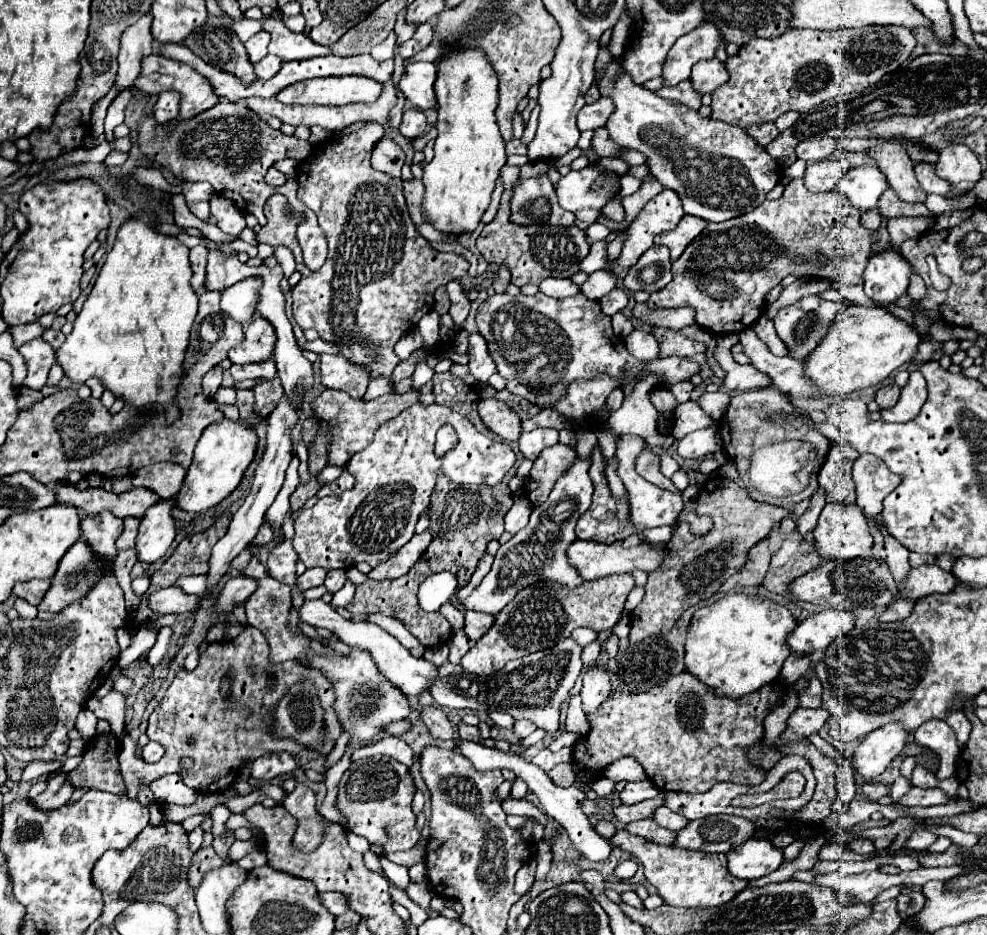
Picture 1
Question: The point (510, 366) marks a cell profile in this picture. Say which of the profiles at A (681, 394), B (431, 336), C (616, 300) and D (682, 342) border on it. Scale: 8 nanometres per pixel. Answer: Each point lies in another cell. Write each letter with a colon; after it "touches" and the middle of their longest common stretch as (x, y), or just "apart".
A: touches (679, 382)
B: apart
C: touches (602, 310)
D: touches (675, 355)

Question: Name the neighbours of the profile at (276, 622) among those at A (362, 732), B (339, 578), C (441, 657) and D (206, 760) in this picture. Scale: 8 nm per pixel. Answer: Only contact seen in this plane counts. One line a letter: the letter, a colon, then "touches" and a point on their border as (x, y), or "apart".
A: touches (309, 658)
B: apart
C: apart
D: touches (260, 631)

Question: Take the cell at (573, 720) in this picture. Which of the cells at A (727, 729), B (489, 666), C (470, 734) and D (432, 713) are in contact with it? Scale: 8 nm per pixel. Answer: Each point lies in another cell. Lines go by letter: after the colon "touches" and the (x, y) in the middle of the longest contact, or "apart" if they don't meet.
A: touches (589, 725)
B: apart
C: apart
D: apart

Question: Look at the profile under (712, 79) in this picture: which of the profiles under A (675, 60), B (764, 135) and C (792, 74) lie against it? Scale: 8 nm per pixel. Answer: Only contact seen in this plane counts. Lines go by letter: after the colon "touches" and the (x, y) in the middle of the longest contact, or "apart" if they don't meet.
A: touches (697, 62)
B: apart
C: touches (726, 80)

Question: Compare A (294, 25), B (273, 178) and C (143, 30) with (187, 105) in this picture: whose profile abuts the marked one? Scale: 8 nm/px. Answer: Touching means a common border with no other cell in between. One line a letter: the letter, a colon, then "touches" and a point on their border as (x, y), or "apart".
A: apart
B: apart
C: touches (140, 70)

